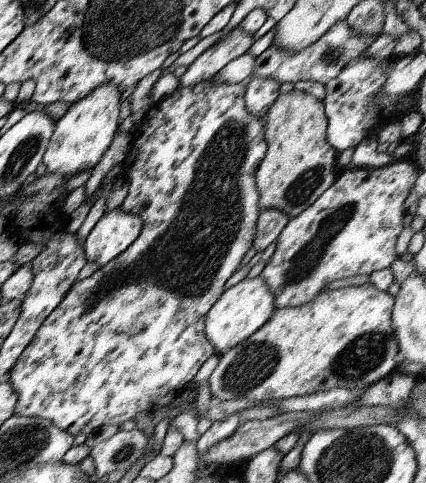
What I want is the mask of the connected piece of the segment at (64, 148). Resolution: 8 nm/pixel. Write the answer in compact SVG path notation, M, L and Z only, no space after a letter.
M105 82L92 89L78 102L71 104L66 113L56 121L53 135L43 156L47 171L70 178L76 172L92 169L109 149L120 124L120 98L122 92L113 82Z

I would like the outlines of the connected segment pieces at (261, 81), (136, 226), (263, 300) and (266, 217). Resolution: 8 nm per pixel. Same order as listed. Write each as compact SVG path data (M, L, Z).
M252 77L247 80L245 105L253 116L264 119L267 110L280 94L280 83L272 77Z
M120 207L104 213L84 240L83 247L88 262L97 262L100 266L116 258L138 238L143 227L143 220L135 214L127 213Z
M246 277L236 285L225 290L205 318L205 335L215 346L215 354L222 356L233 346L245 341L254 334L275 312L275 294L269 289L267 280Z
M264 209L259 214L253 247L257 250L268 248L286 228L291 218L278 209Z

